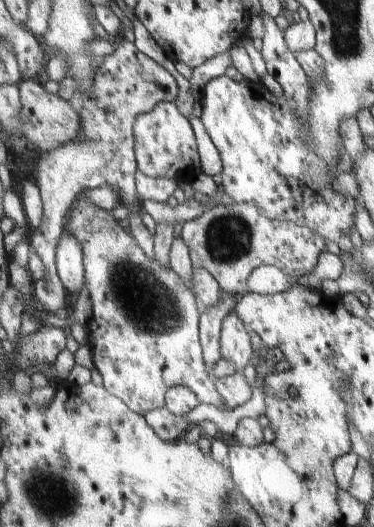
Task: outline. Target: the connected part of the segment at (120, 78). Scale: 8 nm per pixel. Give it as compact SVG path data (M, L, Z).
M122 41L110 56L103 58L103 65L97 71L96 81L89 91L81 94L82 130L76 142L67 143L57 151L40 153L34 162L33 171L37 186L45 203L45 217L39 229L30 229L27 235L29 246L44 258L50 271L47 279L34 281L34 296L46 311L55 314L59 309L70 309L71 301L58 271L56 254L59 239L68 231L69 214L77 197L88 188L113 185L119 189L124 205L132 208L135 214L127 217L130 233L143 247L143 251L155 258L154 235L145 227L140 217L143 200L140 198L136 173L134 124L139 115L145 114L164 101L174 102L179 95L179 85L175 77L161 67L157 61L141 53L135 43Z

